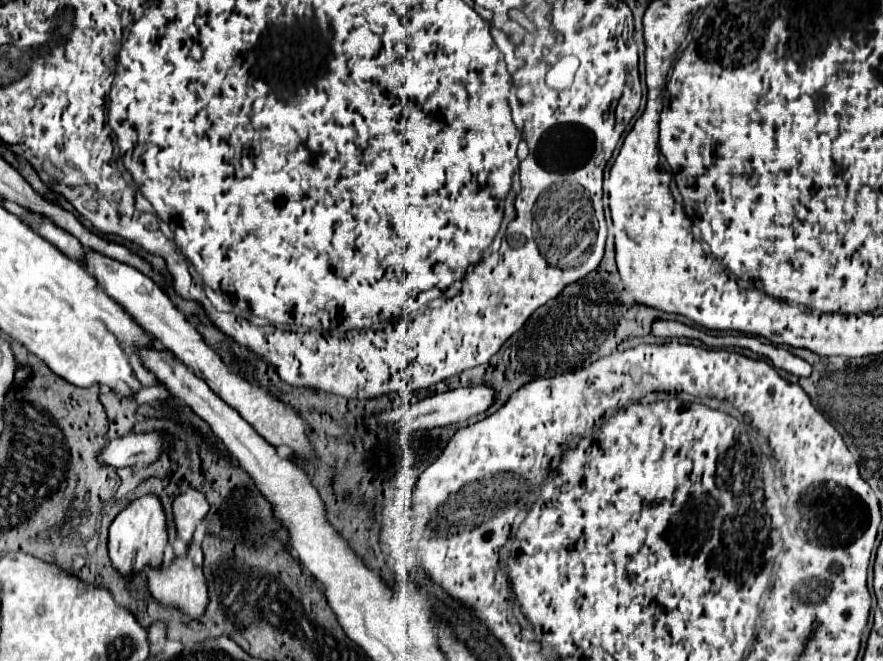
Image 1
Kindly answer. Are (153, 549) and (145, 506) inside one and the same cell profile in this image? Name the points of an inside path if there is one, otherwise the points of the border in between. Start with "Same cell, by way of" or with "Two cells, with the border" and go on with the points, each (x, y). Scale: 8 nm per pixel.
Same cell, by way of (147, 534)

